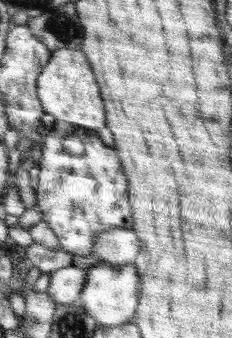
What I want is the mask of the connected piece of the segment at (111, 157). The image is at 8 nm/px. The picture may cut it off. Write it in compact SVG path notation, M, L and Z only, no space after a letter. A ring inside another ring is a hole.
M55 121L54 128L47 133L42 147L42 157L39 162L40 173L38 185L35 187L36 199L42 221L48 223L50 229L58 237L62 250L70 252L76 257L86 257L92 253L96 237L112 227L128 229L132 227L134 218L129 201L127 179L122 164L114 148L104 145L96 130L81 128L68 122ZM68 135L77 135L84 144L84 155L70 155L62 146L62 141Z

